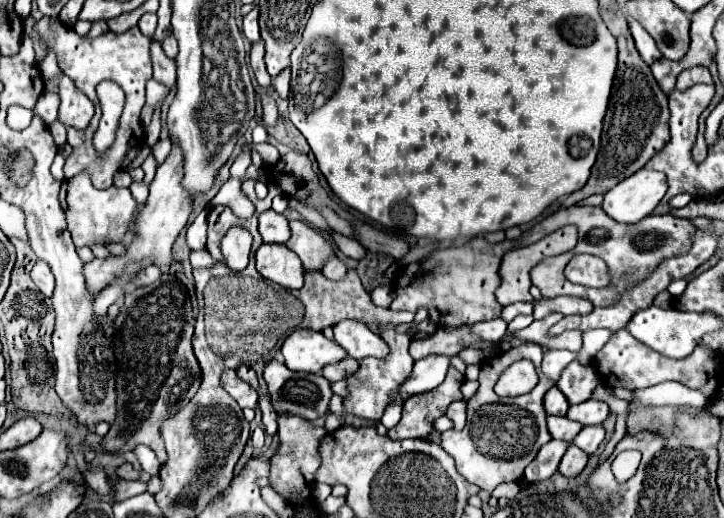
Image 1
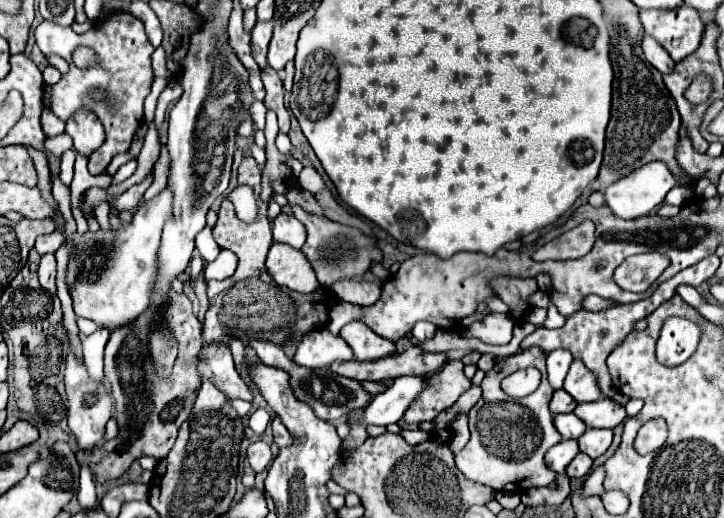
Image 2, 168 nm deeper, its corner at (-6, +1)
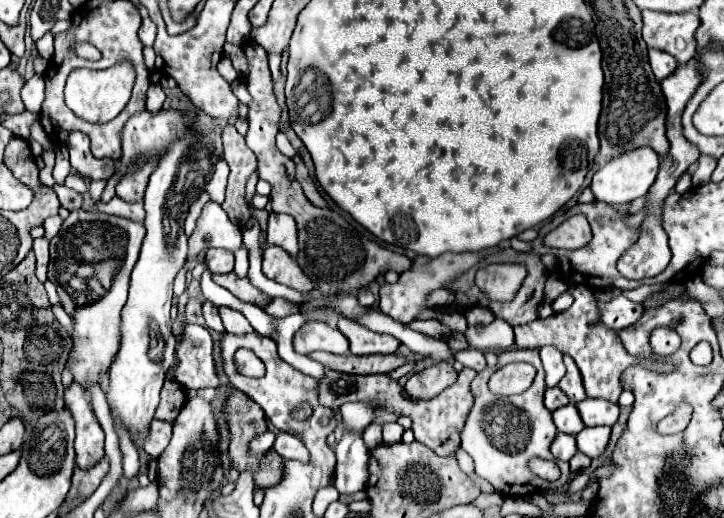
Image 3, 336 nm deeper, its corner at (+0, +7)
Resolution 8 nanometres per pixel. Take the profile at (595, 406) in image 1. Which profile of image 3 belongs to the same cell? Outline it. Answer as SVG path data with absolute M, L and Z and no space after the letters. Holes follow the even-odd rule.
M587 398L575 406L577 406L585 426L613 426L619 416L619 406L609 404L607 400Z

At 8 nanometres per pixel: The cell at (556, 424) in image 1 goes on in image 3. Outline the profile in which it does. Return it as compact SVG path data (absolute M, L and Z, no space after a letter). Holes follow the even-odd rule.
M567 404L559 410L553 412L553 420L555 420L555 426L559 432L565 432L565 434L577 434L585 428L577 408L573 404Z

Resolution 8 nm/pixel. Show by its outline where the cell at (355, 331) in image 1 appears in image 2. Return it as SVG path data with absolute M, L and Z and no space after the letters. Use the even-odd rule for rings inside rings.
M349 322L341 328L343 340L353 348L357 360L379 360L395 352L395 344L379 334L375 334L363 322Z

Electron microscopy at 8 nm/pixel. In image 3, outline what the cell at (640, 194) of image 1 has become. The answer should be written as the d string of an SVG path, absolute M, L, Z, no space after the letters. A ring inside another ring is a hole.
M637 148L633 152L623 152L621 156L615 156L593 174L591 190L595 194L595 200L605 204L629 204L631 200L645 196L655 182L659 164L659 156L657 152L653 152L653 148Z

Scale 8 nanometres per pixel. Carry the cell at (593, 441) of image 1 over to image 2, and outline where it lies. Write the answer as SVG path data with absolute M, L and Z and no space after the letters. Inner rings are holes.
M587 428L585 434L579 438L579 450L591 458L601 456L609 444L613 440L613 432L611 430L597 430L597 428Z

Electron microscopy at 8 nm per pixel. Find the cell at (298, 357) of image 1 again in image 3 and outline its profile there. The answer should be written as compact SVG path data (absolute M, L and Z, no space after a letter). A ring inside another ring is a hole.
M307 322L293 336L293 348L299 354L325 350L331 354L347 354L349 340L333 326L325 322Z

